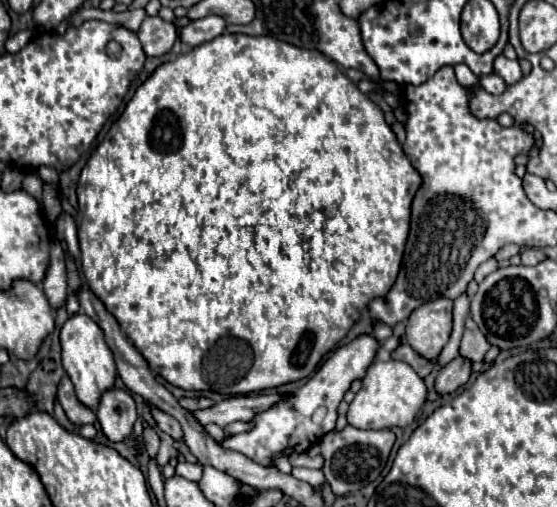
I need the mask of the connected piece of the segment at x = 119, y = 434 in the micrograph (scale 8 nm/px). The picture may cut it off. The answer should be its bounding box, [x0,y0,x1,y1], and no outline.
[97,388,135,442]

